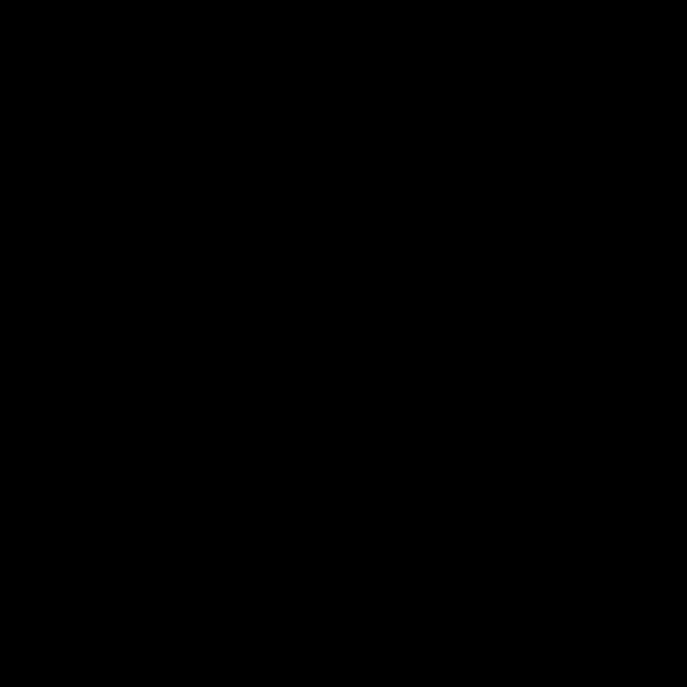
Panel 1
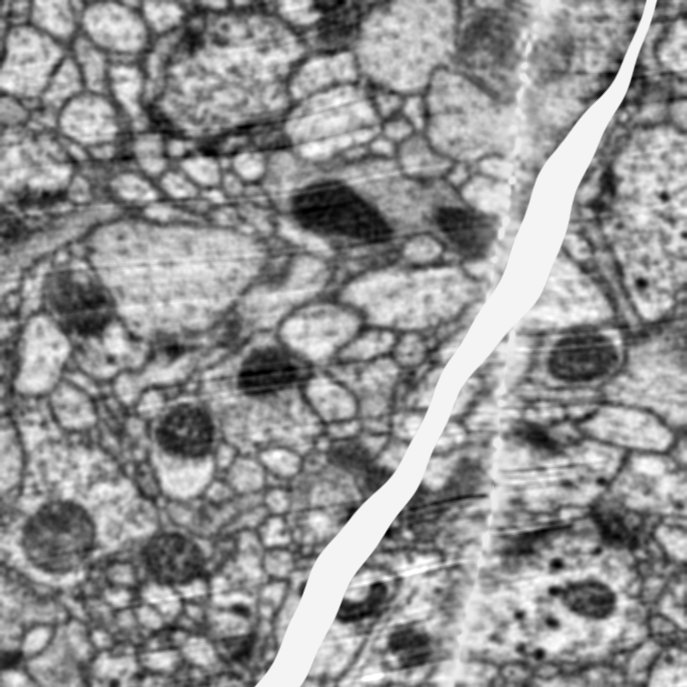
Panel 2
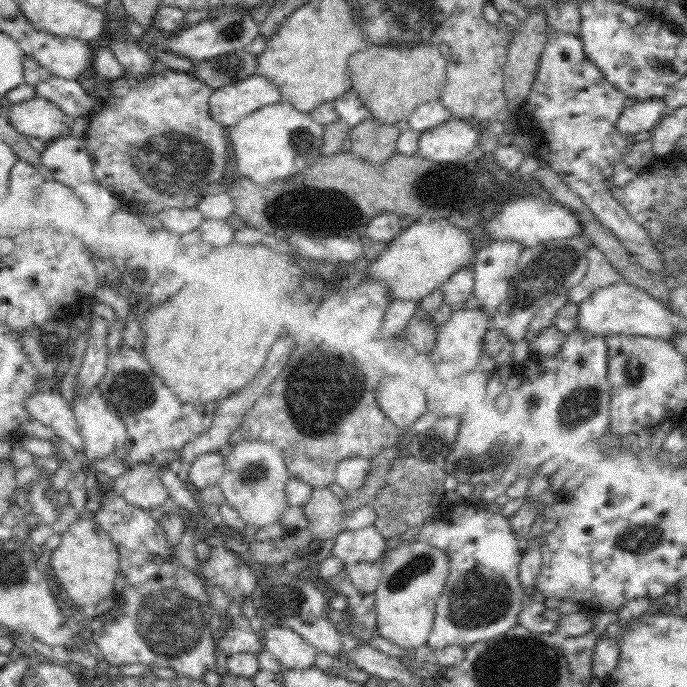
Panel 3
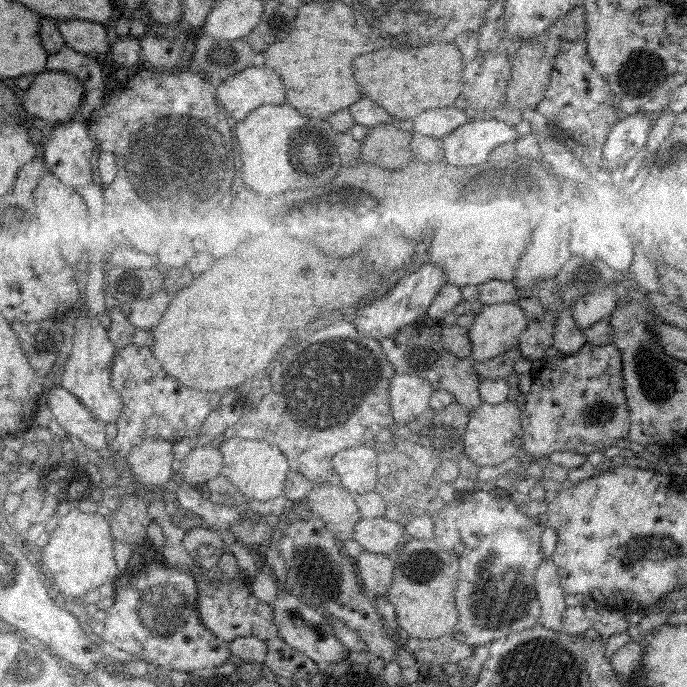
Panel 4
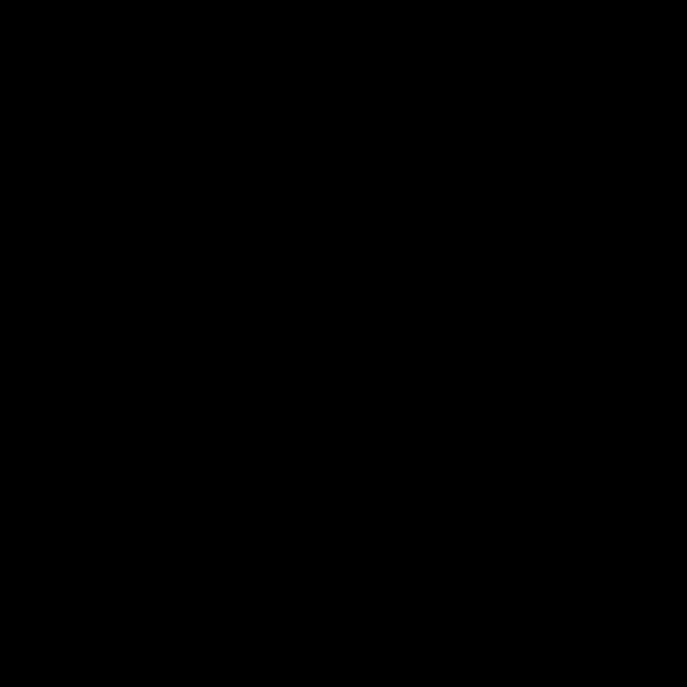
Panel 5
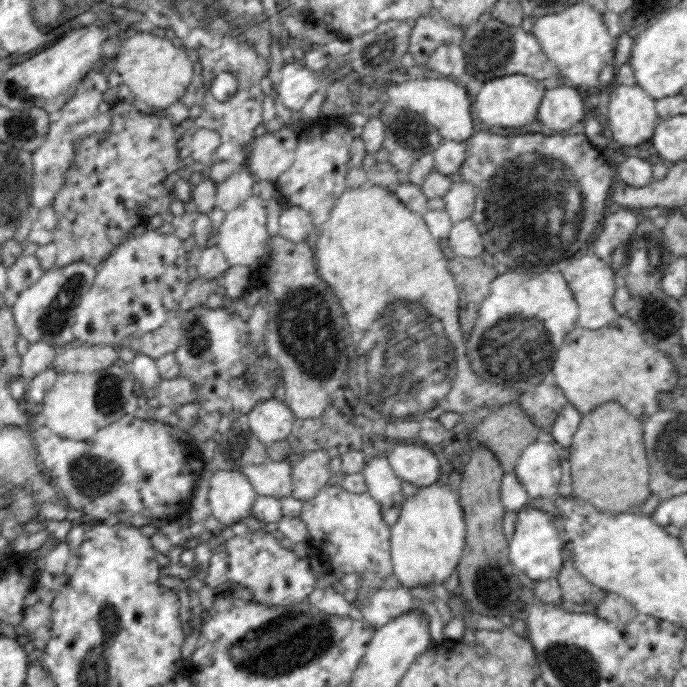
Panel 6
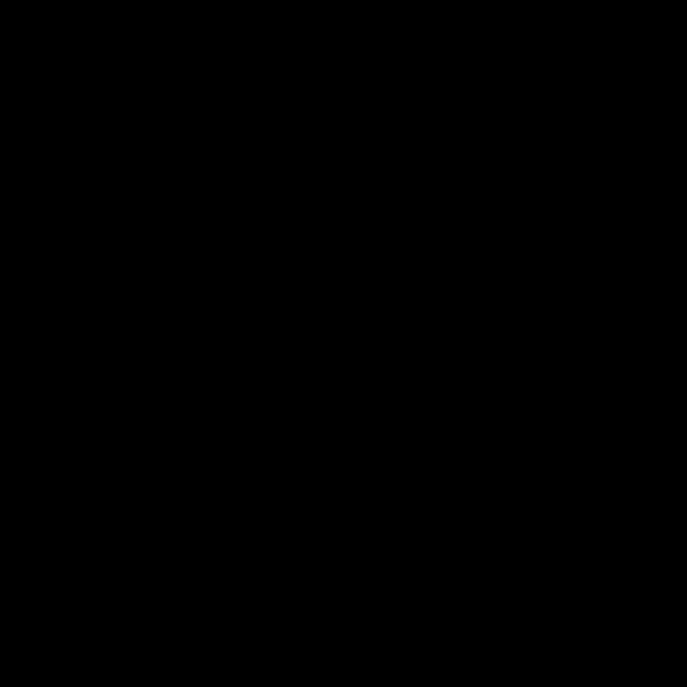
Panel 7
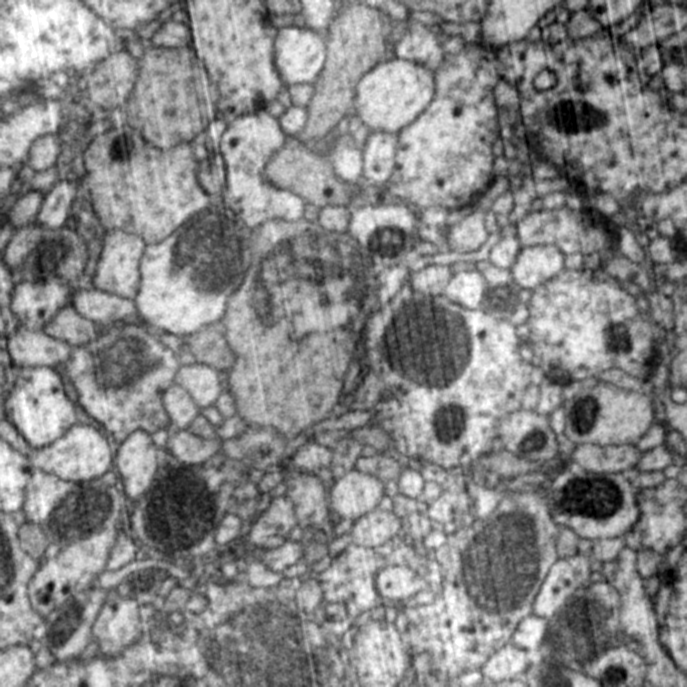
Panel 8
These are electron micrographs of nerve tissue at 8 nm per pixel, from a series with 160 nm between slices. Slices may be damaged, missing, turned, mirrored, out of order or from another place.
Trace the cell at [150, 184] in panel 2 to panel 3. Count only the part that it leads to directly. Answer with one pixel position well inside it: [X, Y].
[142, 270]

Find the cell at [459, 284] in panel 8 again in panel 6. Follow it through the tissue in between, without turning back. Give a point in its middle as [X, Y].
[270, 423]

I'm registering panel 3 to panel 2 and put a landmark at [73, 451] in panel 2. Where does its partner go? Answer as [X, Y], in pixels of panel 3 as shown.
[148, 533]

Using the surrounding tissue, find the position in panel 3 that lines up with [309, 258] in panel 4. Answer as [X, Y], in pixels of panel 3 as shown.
[293, 256]

